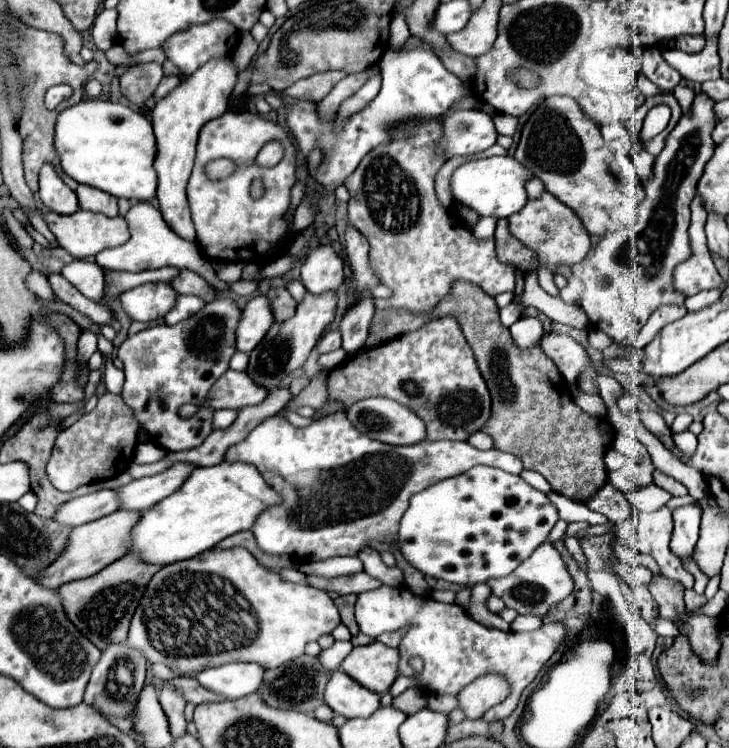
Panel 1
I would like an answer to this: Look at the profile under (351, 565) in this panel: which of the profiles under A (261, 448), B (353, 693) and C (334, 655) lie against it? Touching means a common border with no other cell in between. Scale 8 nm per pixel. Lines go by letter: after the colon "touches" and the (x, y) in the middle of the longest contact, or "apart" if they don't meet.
A: touches (329, 558)
B: apart
C: apart

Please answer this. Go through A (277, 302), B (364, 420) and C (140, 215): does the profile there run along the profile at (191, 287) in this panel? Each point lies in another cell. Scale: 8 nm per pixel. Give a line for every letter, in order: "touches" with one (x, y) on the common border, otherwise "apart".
A: apart
B: apart
C: touches (197, 274)

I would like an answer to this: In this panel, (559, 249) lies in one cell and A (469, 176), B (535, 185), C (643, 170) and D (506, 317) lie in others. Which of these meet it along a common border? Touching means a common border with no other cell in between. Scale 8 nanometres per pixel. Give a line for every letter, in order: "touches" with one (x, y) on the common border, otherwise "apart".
A: touches (519, 209)
B: touches (538, 196)
C: apart
D: apart

